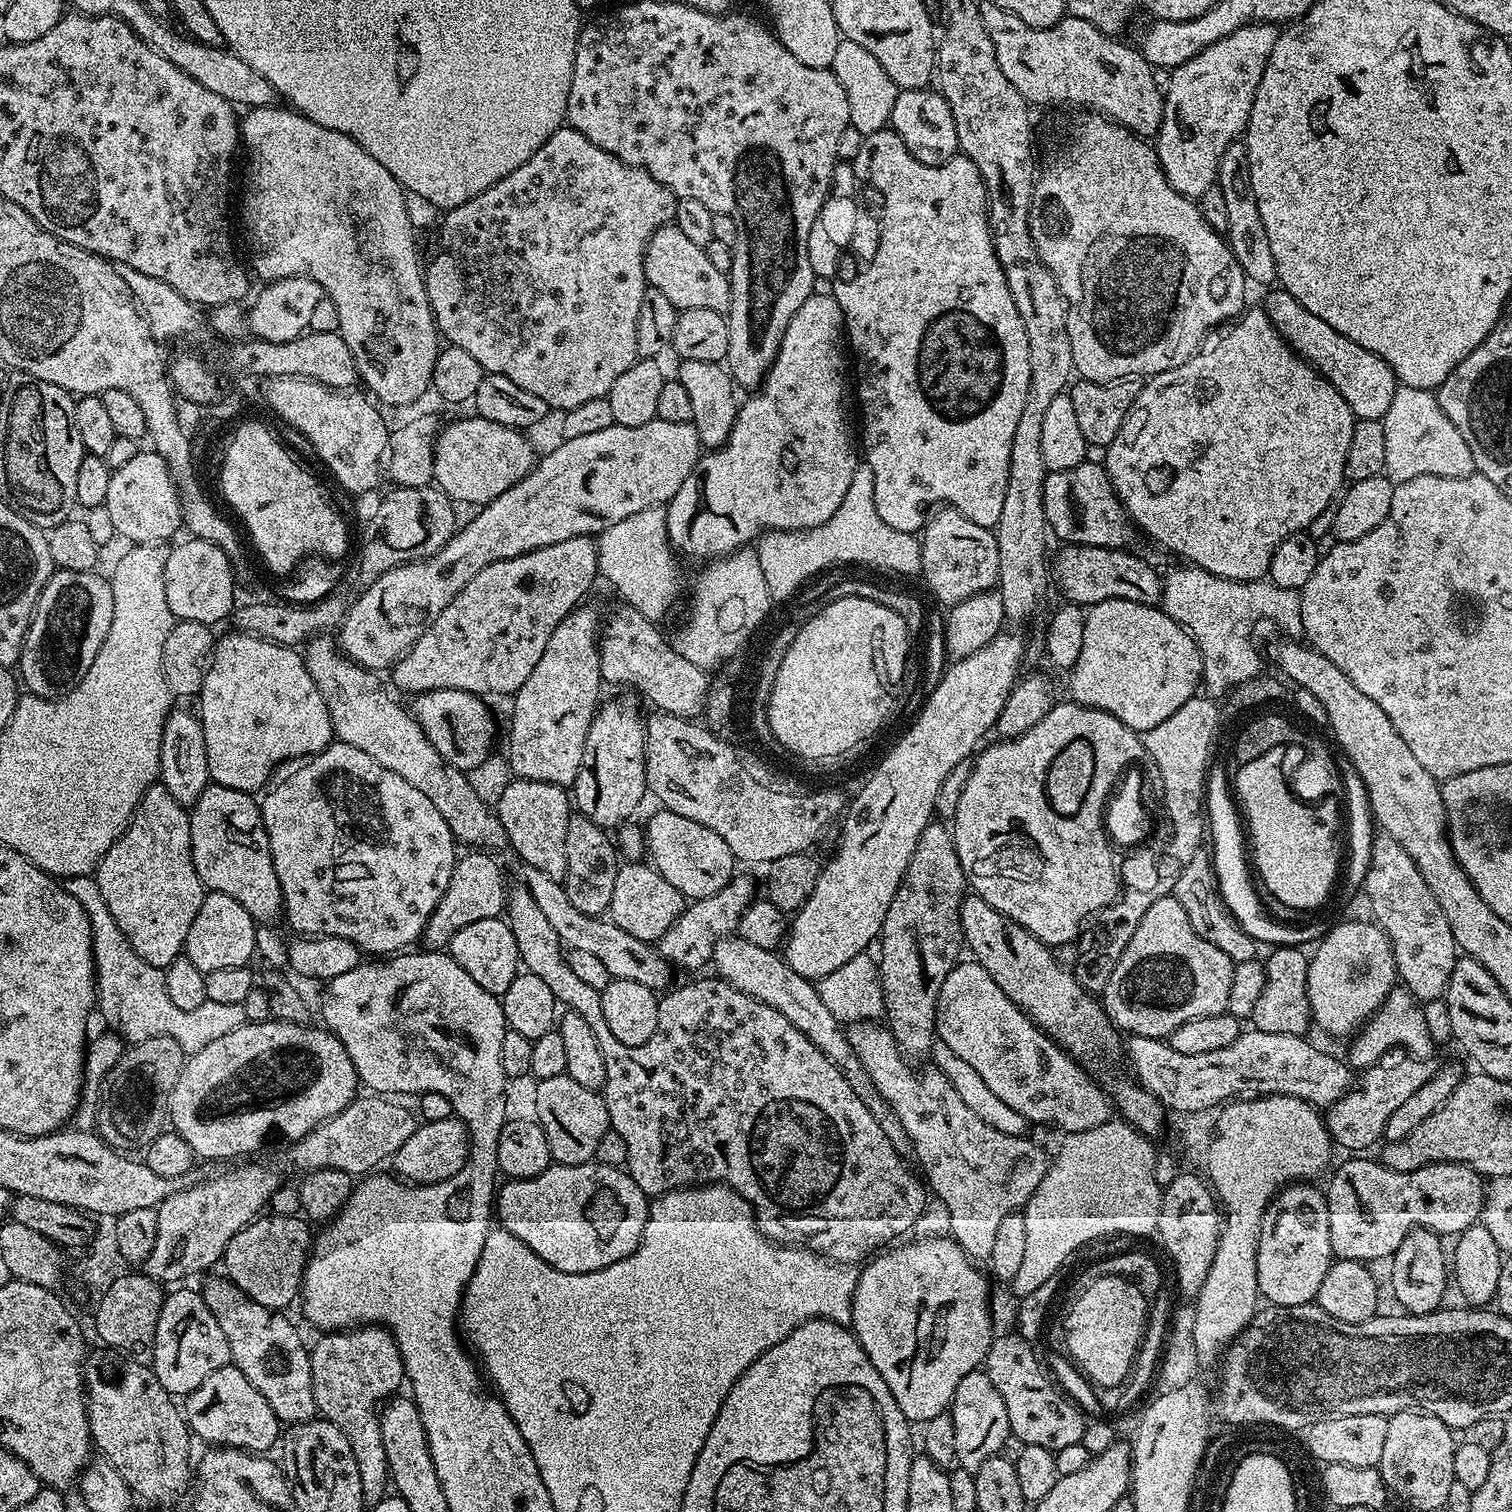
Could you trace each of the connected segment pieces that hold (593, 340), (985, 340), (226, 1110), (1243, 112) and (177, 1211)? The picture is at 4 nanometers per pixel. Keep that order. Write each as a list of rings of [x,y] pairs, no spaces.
[[[562,126],[531,156],[525,164],[518,166],[506,178],[494,182],[482,194],[462,202],[462,206],[454,206],[443,213],[438,224],[440,245],[436,248],[436,257],[423,269],[426,294],[430,298],[432,315],[436,317],[437,333],[451,347],[466,350],[485,370],[510,378],[522,386],[522,390],[530,390],[530,394],[538,394],[549,409],[567,410],[574,406],[582,406],[582,402],[590,402],[594,398],[605,398],[610,386],[620,374],[630,370],[630,366],[638,359],[636,350],[636,327],[638,326],[638,306],[642,306],[642,294],[646,287],[644,279],[644,253],[648,251],[648,243],[653,234],[671,224],[676,219],[677,196],[666,186],[662,186],[645,168],[631,168],[622,163],[614,154],[606,154],[586,134],[573,128]]]
[[[887,126],[887,127],[884,127],[884,128],[882,128],[882,129],[879,129],[879,130],[878,130],[878,131],[876,131],[876,132],[874,132],[874,133],[870,133],[870,134],[868,134],[868,135],[865,135],[865,137],[864,137],[864,141],[863,141],[863,142],[862,142],[862,150],[858,150],[858,154],[857,154],[857,155],[856,155],[856,158],[855,158],[855,160],[853,160],[853,161],[851,161],[851,164],[850,164],[850,168],[853,168],[853,170],[854,170],[854,171],[856,171],[856,176],[857,176],[857,178],[858,178],[858,179],[860,179],[860,180],[869,180],[869,182],[870,182],[870,183],[872,183],[872,184],[873,184],[873,186],[874,186],[874,187],[876,187],[876,188],[877,188],[877,190],[878,190],[878,191],[880,191],[880,196],[881,196],[881,198],[882,198],[882,199],[884,199],[884,209],[882,209],[882,210],[881,210],[881,209],[879,209],[879,212],[878,212],[878,219],[879,219],[879,222],[880,222],[880,241],[879,241],[879,242],[878,242],[878,250],[877,250],[877,251],[876,251],[876,253],[875,253],[875,254],[874,254],[874,258],[873,258],[873,259],[872,259],[872,260],[870,260],[870,261],[867,261],[867,264],[866,264],[866,267],[865,267],[865,268],[868,268],[868,269],[866,269],[866,270],[865,270],[865,272],[860,272],[860,273],[858,273],[858,274],[857,274],[857,276],[856,276],[856,277],[854,277],[854,278],[853,278],[853,280],[852,280],[852,281],[850,281],[850,282],[849,282],[849,284],[840,284],[840,285],[838,285],[838,286],[837,286],[837,288],[836,288],[836,289],[834,289],[834,295],[835,295],[835,297],[836,297],[836,301],[837,301],[837,302],[838,302],[838,306],[839,306],[839,307],[840,307],[840,309],[841,309],[841,310],[842,310],[842,314],[843,314],[843,315],[844,315],[844,326],[845,326],[845,329],[846,329],[846,340],[847,340],[847,343],[848,343],[848,344],[849,344],[849,345],[850,345],[850,352],[851,352],[851,355],[852,355],[852,352],[853,352],[853,354],[854,354],[854,355],[856,355],[856,364],[855,364],[855,360],[854,360],[854,368],[855,368],[855,371],[856,371],[856,368],[857,368],[857,370],[858,370],[858,371],[860,371],[860,400],[861,400],[861,402],[862,402],[862,403],[864,403],[864,405],[862,405],[862,406],[861,406],[861,408],[860,408],[860,416],[861,416],[861,418],[862,418],[862,419],[864,419],[864,440],[863,440],[863,436],[862,436],[862,456],[863,456],[863,459],[864,459],[864,460],[865,460],[865,461],[866,461],[866,462],[867,462],[867,464],[868,464],[868,465],[869,465],[869,466],[870,466],[870,470],[874,470],[874,506],[878,506],[878,514],[879,514],[879,515],[881,515],[881,517],[882,517],[882,522],[886,522],[886,526],[894,526],[894,530],[902,530],[902,531],[903,531],[903,532],[911,532],[911,533],[913,533],[913,534],[916,534],[916,533],[919,533],[919,532],[920,532],[920,531],[921,531],[921,529],[923,529],[923,527],[924,527],[924,525],[925,525],[925,523],[926,523],[926,521],[927,521],[927,520],[928,520],[928,519],[929,519],[929,516],[930,516],[930,510],[932,510],[932,509],[935,509],[935,508],[936,508],[936,507],[937,507],[937,506],[947,506],[947,507],[949,507],[949,508],[953,508],[953,509],[954,509],[954,510],[958,510],[958,511],[959,511],[959,512],[961,512],[961,513],[962,513],[962,514],[966,514],[966,518],[970,518],[970,522],[978,522],[978,526],[986,526],[986,527],[987,527],[987,528],[991,528],[991,529],[995,529],[995,527],[996,527],[996,523],[997,523],[997,522],[998,522],[998,517],[1000,517],[1000,516],[1001,516],[1001,514],[1002,514],[1002,502],[1003,502],[1003,501],[1004,501],[1004,500],[1005,500],[1005,498],[1006,498],[1006,482],[1007,482],[1007,481],[1008,481],[1008,467],[1009,467],[1009,466],[1010,466],[1010,442],[1014,442],[1014,429],[1015,429],[1015,428],[1017,428],[1017,426],[1018,426],[1018,417],[1019,417],[1019,416],[1021,416],[1021,415],[1022,415],[1022,410],[1023,410],[1023,409],[1024,409],[1024,407],[1025,407],[1025,406],[1026,406],[1026,394],[1027,394],[1027,393],[1028,393],[1028,387],[1029,387],[1029,386],[1030,386],[1030,346],[1029,346],[1029,345],[1028,345],[1028,343],[1027,343],[1027,342],[1026,342],[1026,326],[1022,326],[1022,318],[1018,318],[1018,306],[1014,306],[1014,298],[1010,298],[1010,286],[1006,286],[1006,274],[1002,274],[1002,266],[1001,266],[1001,265],[1000,265],[1000,263],[999,263],[999,262],[998,262],[998,258],[997,258],[997,257],[996,257],[996,255],[995,255],[995,254],[994,254],[994,246],[993,246],[993,245],[992,245],[992,232],[991,232],[991,231],[990,231],[990,229],[989,229],[989,228],[988,228],[988,203],[987,203],[987,202],[986,202],[986,186],[985,186],[985,185],[984,185],[984,183],[983,183],[983,182],[982,182],[982,174],[978,174],[978,166],[974,166],[974,162],[970,162],[970,161],[969,161],[969,160],[967,160],[967,158],[966,158],[966,157],[965,157],[965,156],[963,156],[963,155],[962,155],[962,154],[957,154],[957,155],[955,155],[955,156],[953,156],[953,157],[952,157],[952,159],[951,159],[951,160],[946,160],[946,161],[943,161],[943,162],[925,162],[925,161],[924,161],[924,160],[923,160],[923,159],[921,159],[921,157],[920,157],[920,156],[919,156],[919,155],[916,155],[916,154],[914,154],[914,153],[913,153],[913,152],[912,152],[912,151],[910,151],[910,149],[908,149],[908,147],[907,147],[907,146],[906,146],[906,142],[902,142],[902,138],[901,138],[901,137],[900,137],[900,136],[899,136],[899,134],[897,134],[897,133],[896,133],[896,131],[895,131],[895,130],[893,130],[893,128],[891,128],[891,126]]]
[[[273,1018],[247,1022],[185,1059],[182,1074],[168,1099],[168,1120],[175,1132],[190,1142],[190,1150],[201,1161],[244,1156],[262,1147],[271,1132],[295,1142],[356,1099],[358,1081],[346,1046],[327,1028],[312,1027]]]
[[[1253,22],[1226,34],[1218,42],[1206,46],[1197,56],[1190,58],[1182,66],[1171,69],[1172,76],[1166,80],[1164,92],[1164,117],[1160,131],[1154,137],[1154,147],[1162,170],[1174,190],[1183,196],[1198,198],[1216,183],[1218,162],[1230,145],[1243,137],[1254,106],[1254,94],[1258,94],[1258,82],[1266,70],[1266,62],[1274,50],[1274,42],[1280,37],[1281,29],[1275,24]]]
[[[244,1164],[241,1168],[232,1168],[213,1180],[207,1180],[175,1192],[156,1209],[158,1239],[154,1242],[154,1250],[150,1250],[150,1258],[146,1258],[142,1265],[142,1272],[151,1280],[160,1281],[161,1285],[172,1286],[177,1282],[187,1281],[184,1280],[187,1276],[196,1276],[204,1271],[207,1273],[212,1270],[207,1268],[212,1268],[215,1264],[217,1267],[223,1261],[226,1246],[230,1246],[230,1238],[234,1238],[234,1234],[238,1234],[238,1230],[245,1228],[251,1220],[257,1219],[269,1207],[273,1194],[282,1187],[279,1174],[264,1164]]]

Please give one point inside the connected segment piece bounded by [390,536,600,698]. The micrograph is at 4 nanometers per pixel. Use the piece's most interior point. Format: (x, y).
(488, 640)

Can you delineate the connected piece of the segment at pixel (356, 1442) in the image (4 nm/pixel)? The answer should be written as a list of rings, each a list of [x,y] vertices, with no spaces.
[[[361,1326],[343,1332],[324,1334],[318,1346],[310,1353],[310,1378],[314,1390],[314,1402],[317,1413],[323,1419],[336,1424],[342,1434],[346,1434],[346,1442],[350,1442],[350,1450],[354,1450],[354,1462],[358,1462],[358,1474],[362,1478],[362,1494],[365,1505],[371,1506],[384,1499],[390,1488],[390,1473],[386,1446],[382,1444],[380,1414],[382,1402],[395,1397],[396,1392],[405,1383],[404,1363],[400,1357],[398,1346],[392,1333],[383,1326]]]

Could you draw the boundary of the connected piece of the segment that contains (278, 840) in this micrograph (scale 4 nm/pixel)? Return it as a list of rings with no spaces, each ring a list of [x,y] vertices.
[[[333,742],[315,756],[305,759],[300,766],[301,768],[297,772],[290,773],[281,784],[273,783],[263,793],[264,800],[259,801],[260,817],[268,835],[268,845],[274,862],[274,874],[278,878],[280,887],[283,919],[288,919],[289,926],[301,937],[346,938],[357,944],[361,953],[364,954],[368,954],[368,952],[400,954],[411,949],[415,945],[412,943],[415,940],[417,943],[423,937],[424,927],[434,914],[442,894],[446,894],[446,886],[450,886],[450,878],[456,869],[458,841],[453,836],[450,826],[446,826],[446,818],[442,818],[442,814],[438,814],[438,806],[434,806],[434,802],[430,798],[426,798],[426,794],[421,794],[416,787],[410,786],[410,782],[406,782],[406,778],[402,778],[402,774],[394,774],[394,770],[386,770],[386,766],[374,762],[374,758],[370,758],[370,754],[366,754],[366,750],[358,750],[358,746]]]

